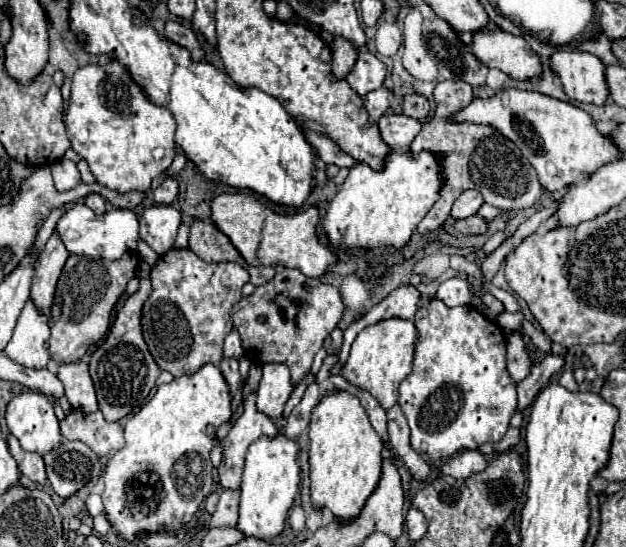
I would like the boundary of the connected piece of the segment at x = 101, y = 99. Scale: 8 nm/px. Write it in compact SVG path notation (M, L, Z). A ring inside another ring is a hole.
M111 61L107 65L85 65L75 71L71 81L71 97L67 107L67 137L71 141L71 149L89 163L89 169L95 181L115 193L129 193L129 191L143 191L147 193L153 179L165 173L165 169L173 163L175 151L175 119L169 109L159 107L149 101L147 93L141 85L137 85L127 67L119 61Z

